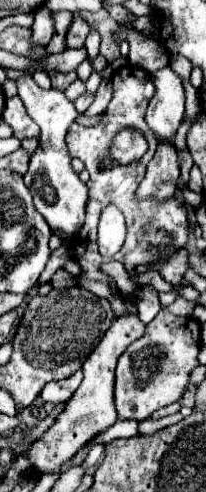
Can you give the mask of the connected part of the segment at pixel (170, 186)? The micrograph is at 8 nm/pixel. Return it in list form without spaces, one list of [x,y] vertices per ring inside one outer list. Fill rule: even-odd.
[[[158,144],[154,158],[146,168],[146,176],[136,190],[138,200],[166,202],[176,194],[180,180],[180,162],[172,144]]]

